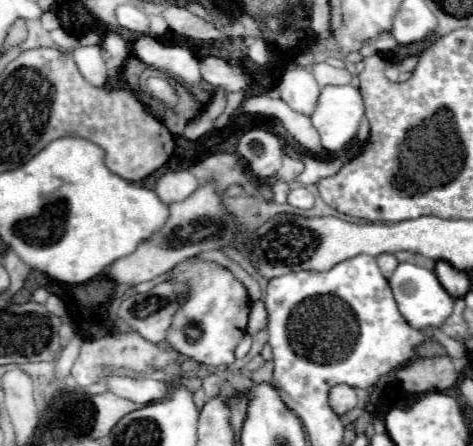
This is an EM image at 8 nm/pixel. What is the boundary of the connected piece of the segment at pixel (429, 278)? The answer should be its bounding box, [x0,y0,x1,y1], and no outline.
[390,262,454,330]

